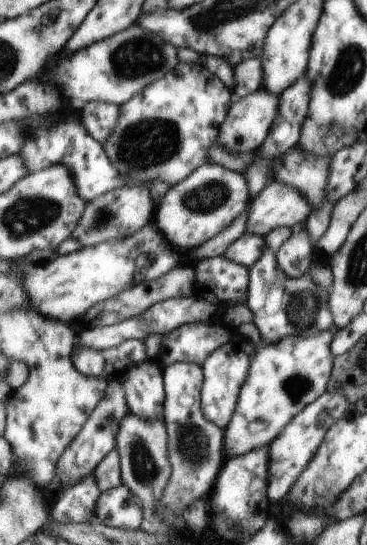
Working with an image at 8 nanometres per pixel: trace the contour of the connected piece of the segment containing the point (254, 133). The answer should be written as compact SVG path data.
M261 87L248 96L234 98L215 141L220 142L220 145L232 154L257 151L277 117L277 109L279 109L279 97L261 89Z

